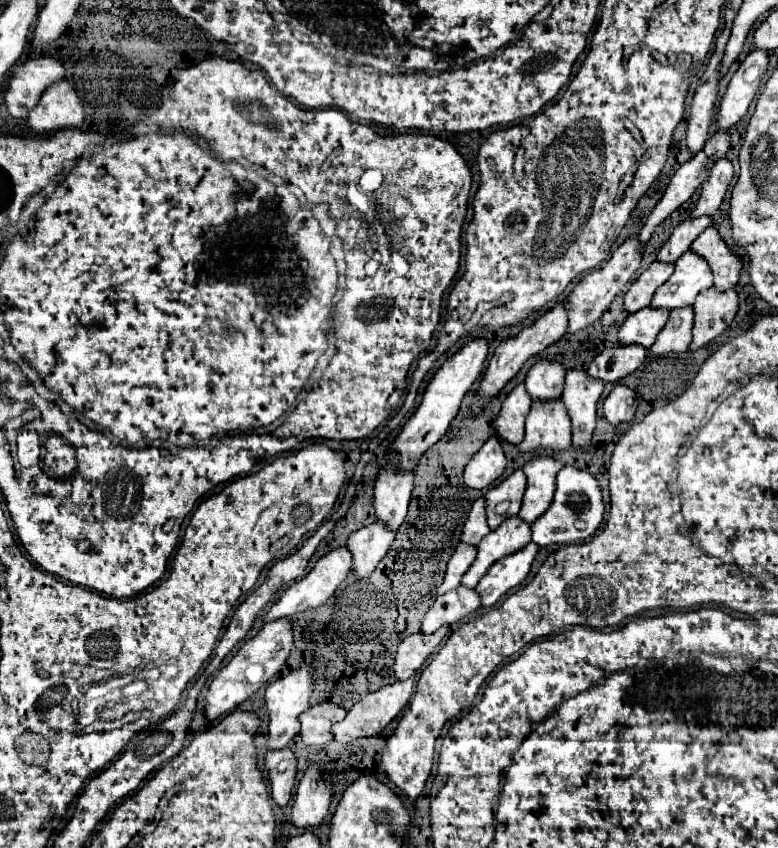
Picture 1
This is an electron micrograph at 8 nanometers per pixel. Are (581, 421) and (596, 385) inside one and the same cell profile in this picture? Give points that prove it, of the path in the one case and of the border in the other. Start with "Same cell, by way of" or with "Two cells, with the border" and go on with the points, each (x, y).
Same cell, by way of (582, 419)

